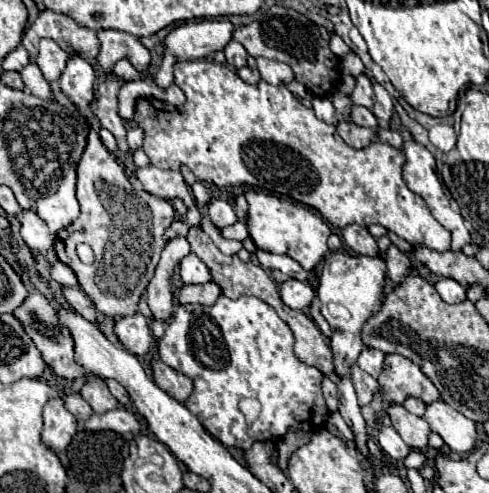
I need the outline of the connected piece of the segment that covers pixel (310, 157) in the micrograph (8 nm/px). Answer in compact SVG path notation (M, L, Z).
M199 59L176 63L174 82L187 97L181 107L159 103L153 97L137 97L133 107L133 121L145 131L143 151L155 167L179 171L181 165L187 165L199 181L209 181L227 189L245 185L263 187L259 177L265 177L265 191L317 209L333 227L343 229L349 223L369 227L377 223L387 231L397 233L413 247L429 247L433 251L449 249L451 233L431 215L425 201L407 189L401 177L405 161L401 149L379 141L365 149L353 149L339 137L335 125L319 121L313 109L303 107L285 85L269 85L265 81L249 85L233 69L215 61Z

